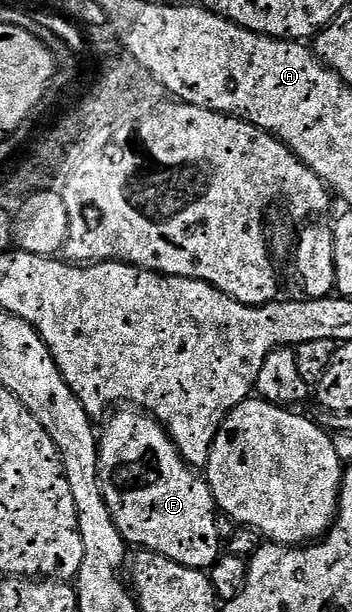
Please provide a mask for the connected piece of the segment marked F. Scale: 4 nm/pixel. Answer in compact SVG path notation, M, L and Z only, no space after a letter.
M126 411L130 413L118 413L115 412L113 416L114 418L111 419L110 422L106 425L106 430L101 430L100 433L100 444L98 447L98 478L100 479L100 483L102 484L102 494L104 495L104 499L108 503L108 511L112 515L112 519L116 523L116 527L120 531L120 535L126 540L127 546L134 547L134 545L142 545L138 546L141 547L143 550L152 552L152 553L159 553L162 557L167 557L168 559L172 559L176 564L178 565L187 565L190 569L201 569L203 571L209 570L211 566L214 566L217 564L220 558L220 551L218 551L218 548L221 547L222 541L220 538L218 538L218 517L220 518L220 510L218 508L217 502L214 501L214 495L212 491L210 490L210 484L206 481L205 476L195 466L192 466L188 464L186 460L182 457L182 452L178 449L178 444L175 443L172 438L170 437L170 434L166 432L165 427L161 423L158 422L157 419L154 417L151 417L149 413L145 411Z

